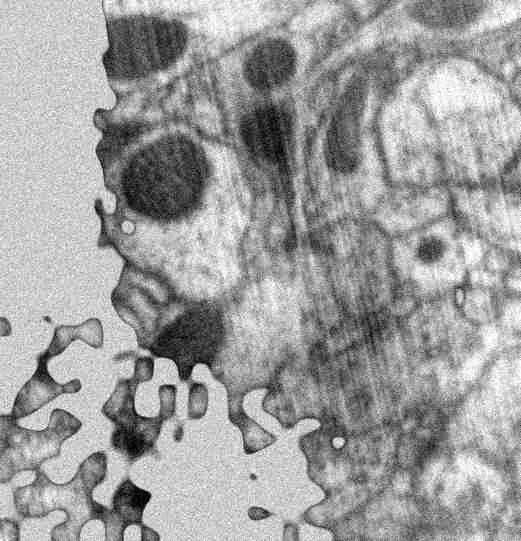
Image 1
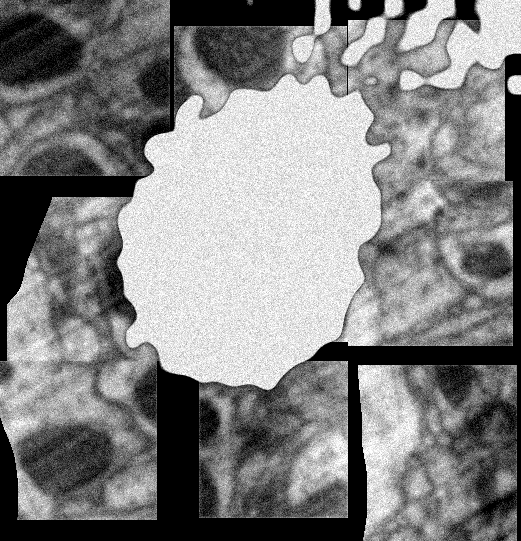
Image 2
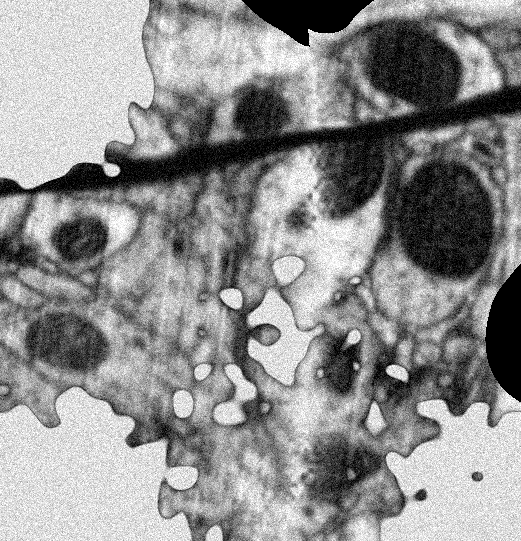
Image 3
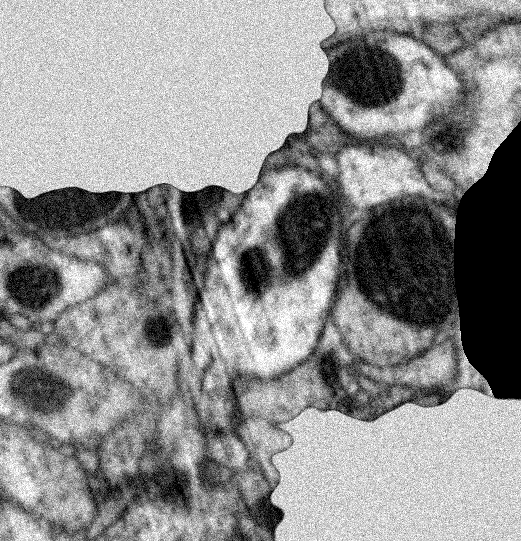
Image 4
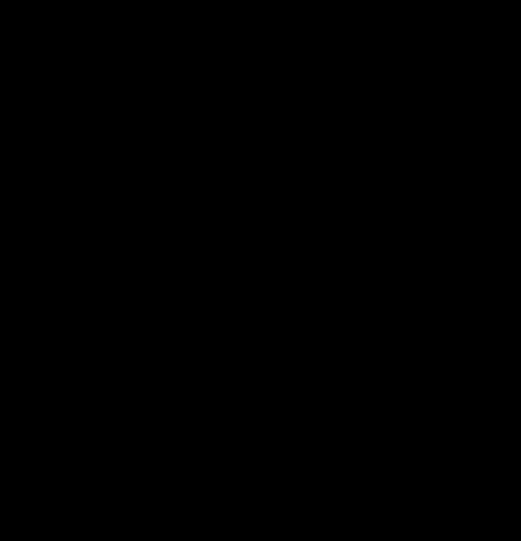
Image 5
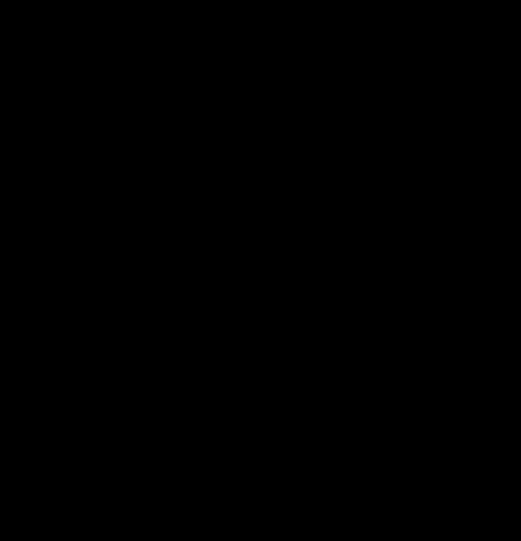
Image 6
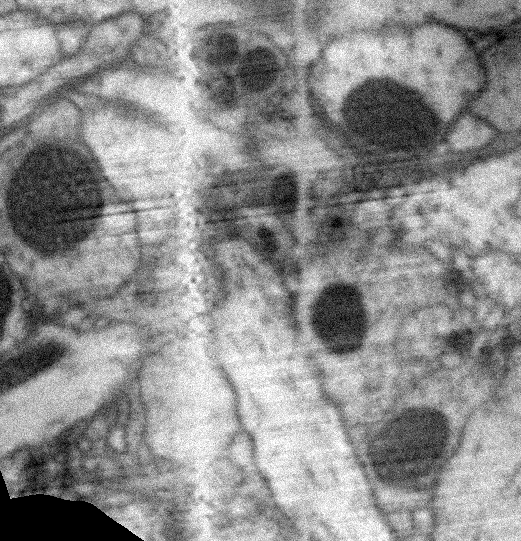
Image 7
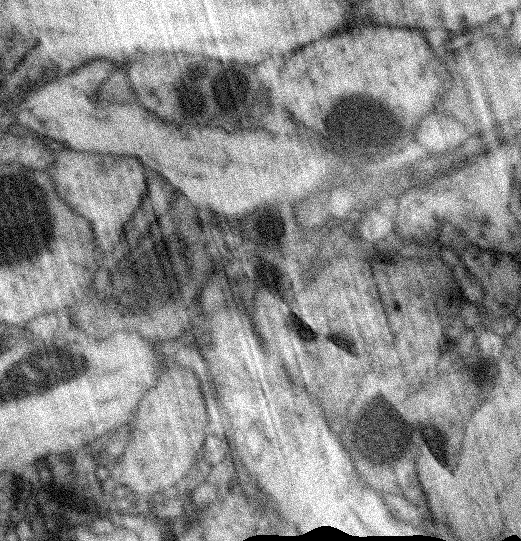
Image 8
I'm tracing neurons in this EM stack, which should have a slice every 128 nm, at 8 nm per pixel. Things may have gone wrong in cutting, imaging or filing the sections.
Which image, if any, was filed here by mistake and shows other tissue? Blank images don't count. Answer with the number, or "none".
none

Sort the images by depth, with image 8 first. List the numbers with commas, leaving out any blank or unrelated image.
8, 7, 4, 3, 2, 1

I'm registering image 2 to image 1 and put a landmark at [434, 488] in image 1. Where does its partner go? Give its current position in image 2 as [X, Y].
[467, 171]

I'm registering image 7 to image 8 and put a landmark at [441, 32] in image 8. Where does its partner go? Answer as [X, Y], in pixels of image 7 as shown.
[469, 29]

